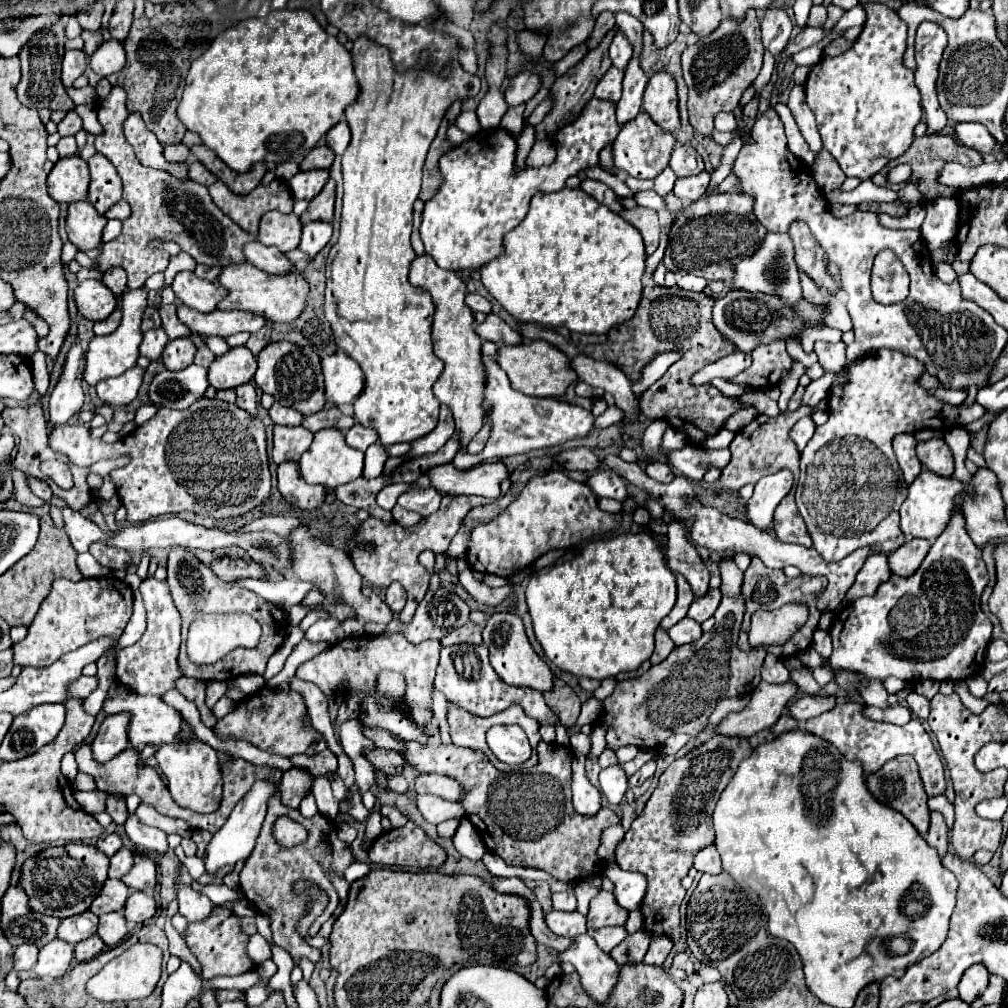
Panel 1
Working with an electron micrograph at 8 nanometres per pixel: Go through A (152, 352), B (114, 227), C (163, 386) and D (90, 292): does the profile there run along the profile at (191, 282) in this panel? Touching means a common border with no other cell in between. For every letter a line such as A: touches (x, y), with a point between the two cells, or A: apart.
A: apart
B: apart
C: apart
D: apart

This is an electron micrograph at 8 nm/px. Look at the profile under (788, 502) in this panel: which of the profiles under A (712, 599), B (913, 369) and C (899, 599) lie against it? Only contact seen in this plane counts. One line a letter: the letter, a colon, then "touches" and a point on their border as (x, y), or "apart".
A: apart
B: touches (806, 527)
C: apart

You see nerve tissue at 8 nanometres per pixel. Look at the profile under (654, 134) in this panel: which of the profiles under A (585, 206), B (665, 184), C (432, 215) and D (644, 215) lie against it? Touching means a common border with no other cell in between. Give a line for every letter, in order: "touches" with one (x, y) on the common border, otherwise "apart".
A: apart
B: touches (661, 171)
C: touches (617, 135)
D: apart

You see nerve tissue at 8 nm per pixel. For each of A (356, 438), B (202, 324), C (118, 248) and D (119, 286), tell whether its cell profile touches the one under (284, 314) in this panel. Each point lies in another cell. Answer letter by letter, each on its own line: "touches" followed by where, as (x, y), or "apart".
A: apart
B: touches (244, 310)
C: touches (234, 263)
D: apart

